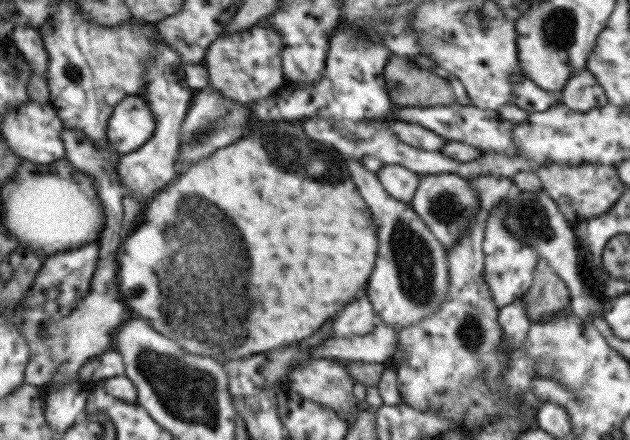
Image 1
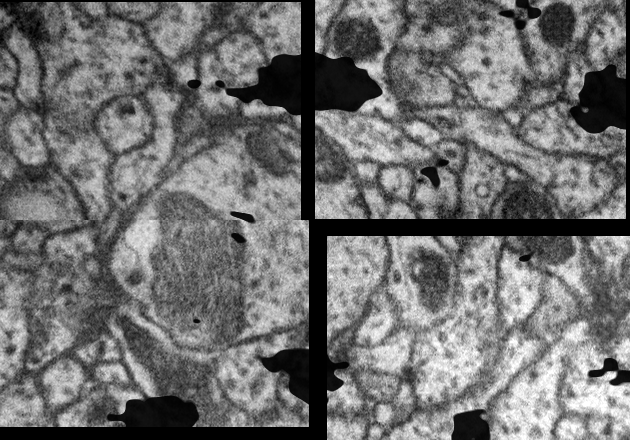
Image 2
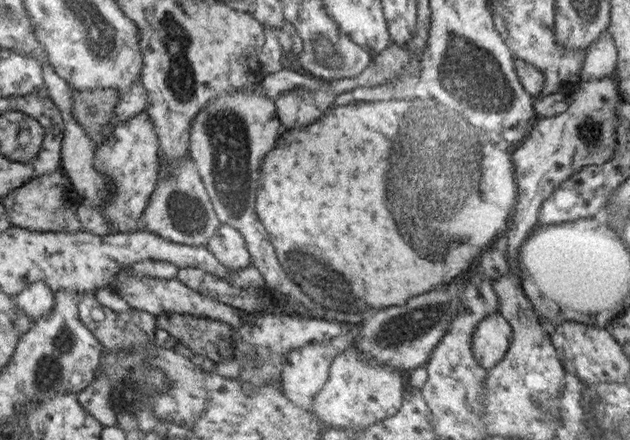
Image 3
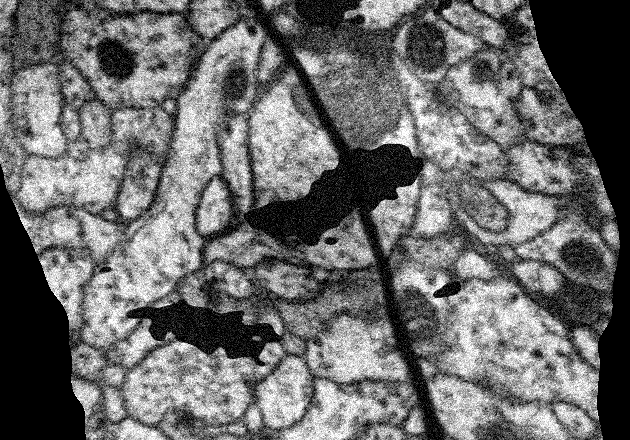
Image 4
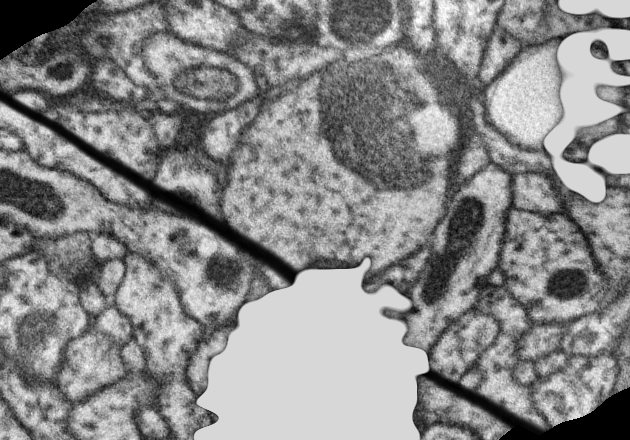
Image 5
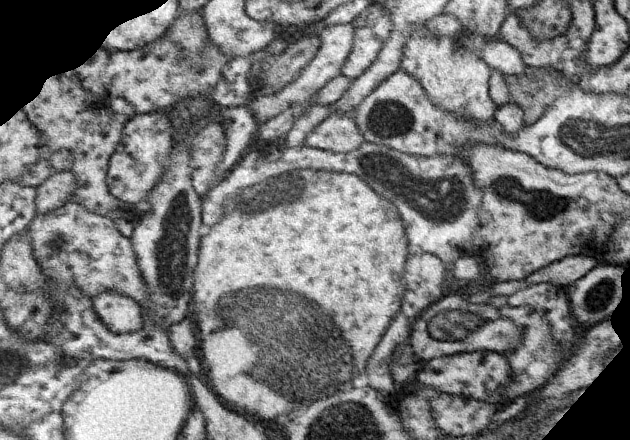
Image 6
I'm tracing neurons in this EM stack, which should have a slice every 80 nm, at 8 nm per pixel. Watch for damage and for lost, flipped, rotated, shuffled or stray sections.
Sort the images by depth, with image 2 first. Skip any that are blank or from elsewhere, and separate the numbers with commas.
2, 1, 3, 6, 5, 4

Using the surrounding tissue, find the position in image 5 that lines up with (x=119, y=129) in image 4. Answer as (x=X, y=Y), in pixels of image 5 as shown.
(x=512, y=328)

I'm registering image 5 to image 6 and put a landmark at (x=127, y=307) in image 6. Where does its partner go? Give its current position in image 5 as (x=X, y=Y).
(x=517, y=202)

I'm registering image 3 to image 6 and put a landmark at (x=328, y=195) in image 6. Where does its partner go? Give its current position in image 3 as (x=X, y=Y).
(x=287, y=223)

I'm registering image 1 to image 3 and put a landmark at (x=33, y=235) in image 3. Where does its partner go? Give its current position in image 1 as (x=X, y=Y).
(x=592, y=164)

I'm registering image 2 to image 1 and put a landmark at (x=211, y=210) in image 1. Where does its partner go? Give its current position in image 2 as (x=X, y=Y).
(x=197, y=211)

